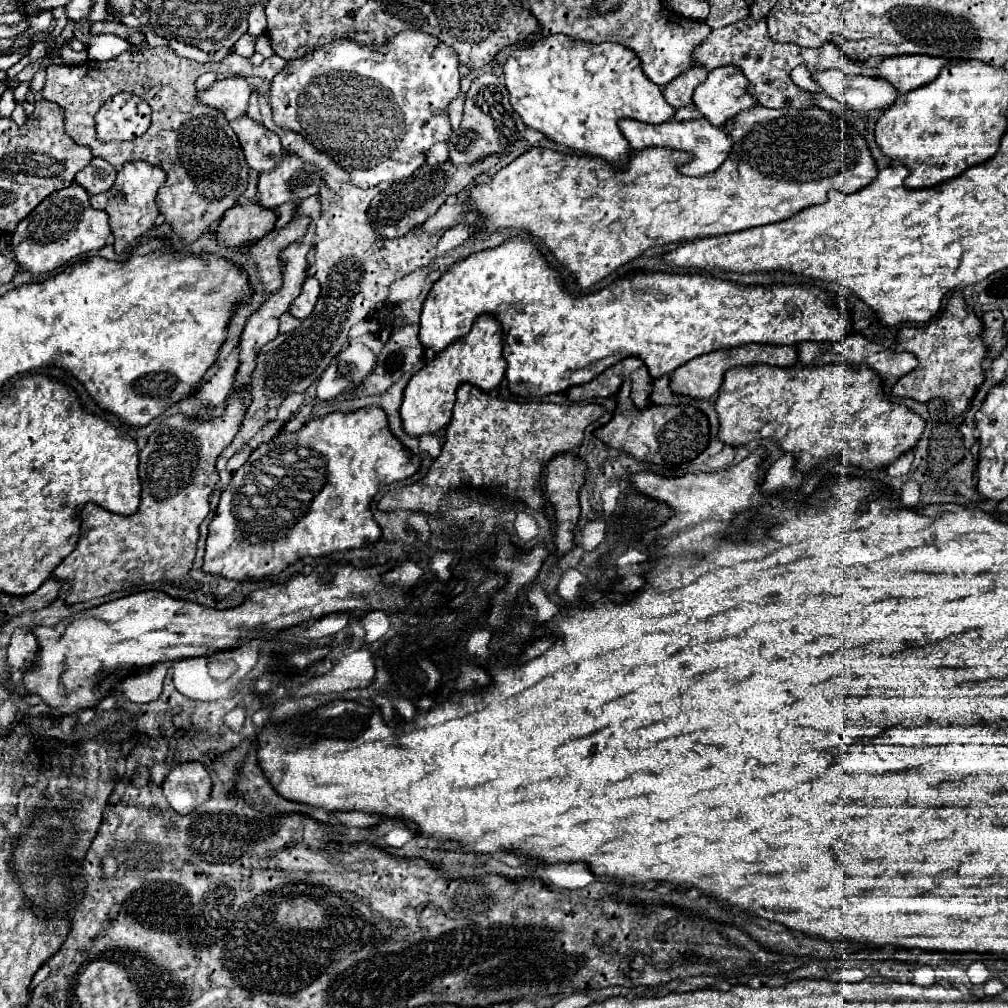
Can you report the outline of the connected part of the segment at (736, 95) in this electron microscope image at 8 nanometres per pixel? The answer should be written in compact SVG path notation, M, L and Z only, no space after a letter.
M722 66L712 72L708 72L708 78L694 90L694 106L702 112L702 116L712 124L712 126L724 126L726 120L738 116L744 108L752 108L756 102L754 98L746 92L748 80L744 74L734 68L734 66Z

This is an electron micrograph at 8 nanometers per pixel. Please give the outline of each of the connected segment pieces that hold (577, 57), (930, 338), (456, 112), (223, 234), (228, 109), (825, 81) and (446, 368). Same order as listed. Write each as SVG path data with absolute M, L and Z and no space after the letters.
M544 36L524 50L516 50L504 64L504 84L510 92L510 104L520 114L528 128L542 132L556 144L568 146L574 152L586 156L600 156L616 166L626 166L630 160L630 146L622 136L618 122L622 118L644 120L648 124L668 122L674 116L674 108L664 100L660 86L648 80L634 60L634 52L620 44L588 44L582 40L568 40L568 36Z
M954 292L948 300L948 306L932 322L924 326L902 328L896 336L894 350L912 352L918 358L918 366L894 384L892 396L912 398L922 404L932 398L942 398L950 406L952 416L962 416L970 407L976 390L984 382L982 362L986 358L986 346L980 340L982 328L982 320L966 310L962 292Z
M460 94L452 104L450 104L450 120L452 120L452 128L458 130L460 128L460 120L462 120L462 106L464 106L464 96Z
M246 204L230 208L216 228L216 240L220 246L242 246L264 238L276 222L276 212L262 208L260 204Z
M230 76L218 80L208 92L200 94L200 102L224 112L228 120L236 120L246 114L252 86L244 76Z
M826 70L814 74L812 78L828 96L856 112L886 110L898 98L896 88L876 76L850 76L840 70Z
M480 316L472 330L450 344L434 360L430 360L420 372L416 372L406 390L400 406L402 428L408 436L420 438L424 434L438 434L448 426L452 418L452 406L456 400L456 388L460 384L474 384L482 392L496 388L506 372L506 360L502 356L502 330L492 316Z

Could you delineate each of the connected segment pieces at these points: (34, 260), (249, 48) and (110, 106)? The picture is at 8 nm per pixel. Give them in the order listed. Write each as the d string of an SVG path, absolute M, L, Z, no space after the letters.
M74 182L68 188L62 188L48 196L18 224L12 234L10 252L14 254L20 270L30 272L32 276L42 276L64 266L78 254L86 254L90 250L106 246L106 240L112 234L108 214L104 210L94 210L88 200L88 192Z
M244 34L236 44L234 44L234 52L244 56L244 58L250 58L254 54L254 46L256 46L256 40L258 36L252 36L252 34Z
M120 92L100 106L95 122L102 142L134 140L150 126L150 106L134 94Z

